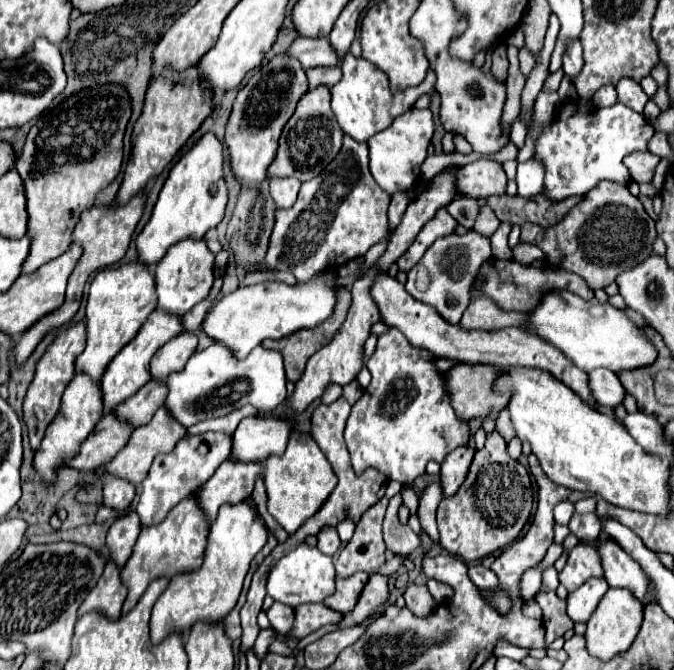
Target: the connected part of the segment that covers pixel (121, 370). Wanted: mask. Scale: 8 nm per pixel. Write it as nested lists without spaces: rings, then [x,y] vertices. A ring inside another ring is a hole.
[[[152,311],[148,321],[140,327],[138,335],[110,361],[106,367],[106,373],[102,375],[102,403],[104,403],[104,413],[114,411],[124,399],[132,397],[144,383],[150,381],[150,359],[154,353],[172,337],[180,333],[180,319],[172,319],[172,315],[160,315],[160,311]]]

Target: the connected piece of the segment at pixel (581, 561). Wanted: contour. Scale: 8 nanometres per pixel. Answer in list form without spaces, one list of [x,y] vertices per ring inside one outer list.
[[[578,545],[570,551],[566,567],[560,571],[560,583],[574,591],[590,577],[602,577],[600,555],[596,555],[592,545]]]

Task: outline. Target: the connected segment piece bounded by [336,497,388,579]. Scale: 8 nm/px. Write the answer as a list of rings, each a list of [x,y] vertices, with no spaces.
[[[382,497],[374,507],[370,507],[358,521],[354,537],[348,541],[348,545],[344,547],[344,551],[340,553],[338,561],[336,561],[336,573],[346,579],[358,571],[366,571],[368,575],[378,573],[378,569],[386,563],[386,545],[382,539],[382,523],[384,523],[384,513],[388,507],[388,497]]]

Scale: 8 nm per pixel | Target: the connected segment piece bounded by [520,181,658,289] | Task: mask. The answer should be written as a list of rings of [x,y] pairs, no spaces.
[[[600,181],[556,225],[544,229],[536,223],[524,223],[520,235],[522,241],[540,247],[550,265],[584,277],[590,289],[604,289],[622,271],[644,263],[652,255],[656,237],[654,221],[644,211],[640,199],[628,191],[628,185],[616,181]]]

